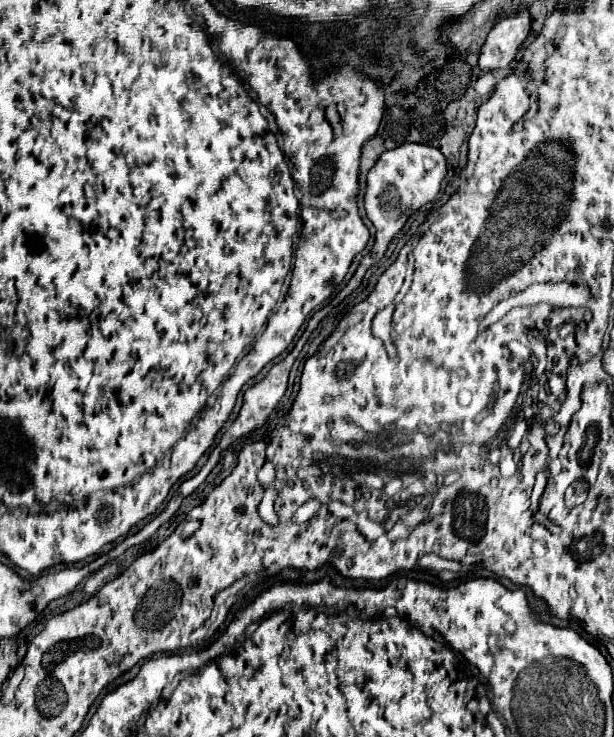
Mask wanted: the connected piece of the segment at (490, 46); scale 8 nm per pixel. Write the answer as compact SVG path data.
M527 7L517 9L507 19L499 21L489 31L489 35L481 47L479 67L483 71L509 67L509 63L519 53L529 29L531 29L531 13Z

